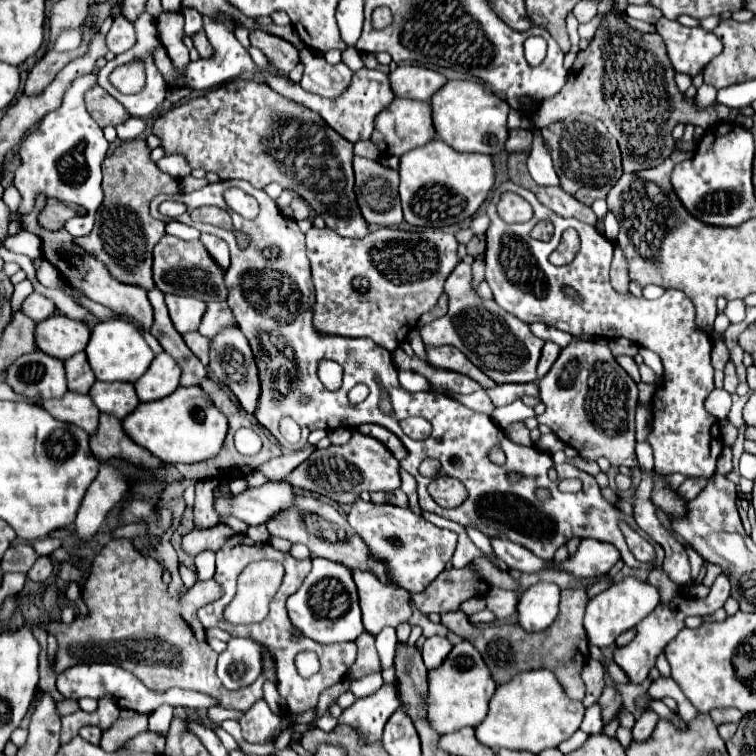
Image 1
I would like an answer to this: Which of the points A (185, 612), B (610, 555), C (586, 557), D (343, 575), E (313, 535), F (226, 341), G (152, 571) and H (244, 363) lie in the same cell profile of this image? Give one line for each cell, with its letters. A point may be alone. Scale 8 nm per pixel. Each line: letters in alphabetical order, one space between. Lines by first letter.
A G
B C
D
E
F H

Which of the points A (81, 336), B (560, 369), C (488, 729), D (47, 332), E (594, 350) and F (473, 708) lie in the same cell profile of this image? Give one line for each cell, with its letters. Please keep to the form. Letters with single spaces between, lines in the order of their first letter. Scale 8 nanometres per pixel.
A D
B E
C
F

